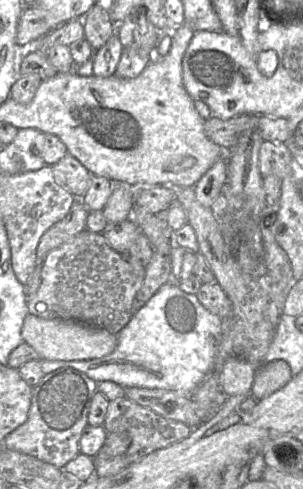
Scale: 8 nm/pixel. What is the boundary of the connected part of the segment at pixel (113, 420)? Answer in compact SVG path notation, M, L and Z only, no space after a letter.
M126 397L109 401L103 427L108 433L127 432L130 435L131 444L125 453L129 464L139 461L156 450L186 439L193 431L193 428L186 424L166 419Z

